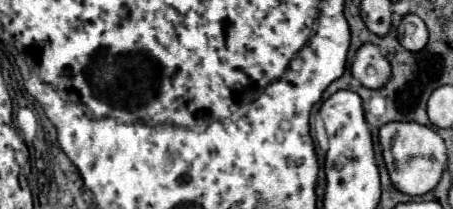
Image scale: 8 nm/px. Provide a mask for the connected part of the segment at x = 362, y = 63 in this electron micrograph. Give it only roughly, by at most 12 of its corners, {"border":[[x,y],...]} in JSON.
{"border":[[375,45],[359,47],[351,73],[381,89],[391,65]]}

